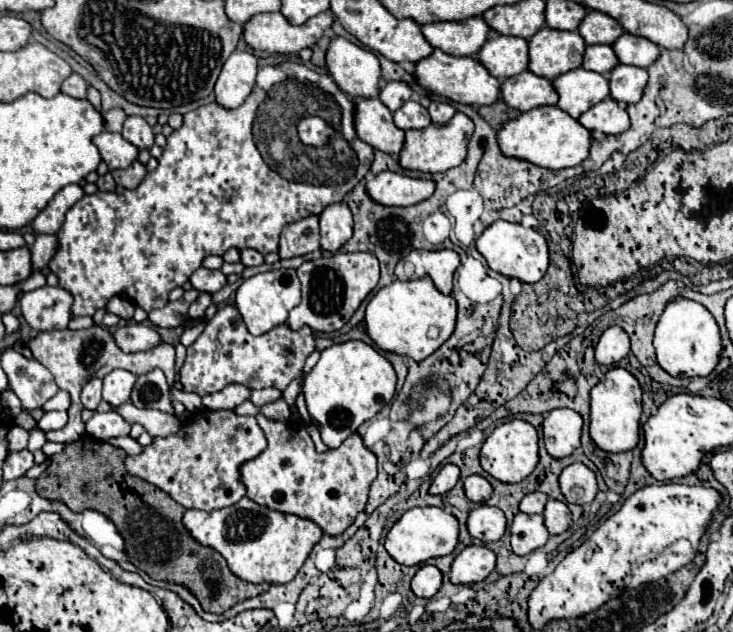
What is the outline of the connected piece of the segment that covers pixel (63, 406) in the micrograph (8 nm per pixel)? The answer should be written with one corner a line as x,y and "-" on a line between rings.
60,390
50,402
48,402
50,410
68,410
70,408
70,394
66,390

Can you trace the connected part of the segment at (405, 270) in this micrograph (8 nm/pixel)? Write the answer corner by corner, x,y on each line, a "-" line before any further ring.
412,250
396,264
396,278
416,280
428,274
442,294
450,294
458,266
460,256
454,250

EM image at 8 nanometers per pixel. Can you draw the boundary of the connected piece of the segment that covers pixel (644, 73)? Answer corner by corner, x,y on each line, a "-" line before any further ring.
618,64
608,78
610,78
610,96
616,102
634,104
644,94
644,88
648,84
648,70
640,66

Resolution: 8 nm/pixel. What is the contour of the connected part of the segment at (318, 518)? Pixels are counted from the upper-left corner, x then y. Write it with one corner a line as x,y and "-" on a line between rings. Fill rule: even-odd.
256,414
260,428
268,438
266,450
242,466
246,496
254,502
314,520
326,534
342,534
358,512
364,510
368,488
376,478
376,456
364,446
362,436
354,432
338,448
318,452
304,426
296,422
276,422

